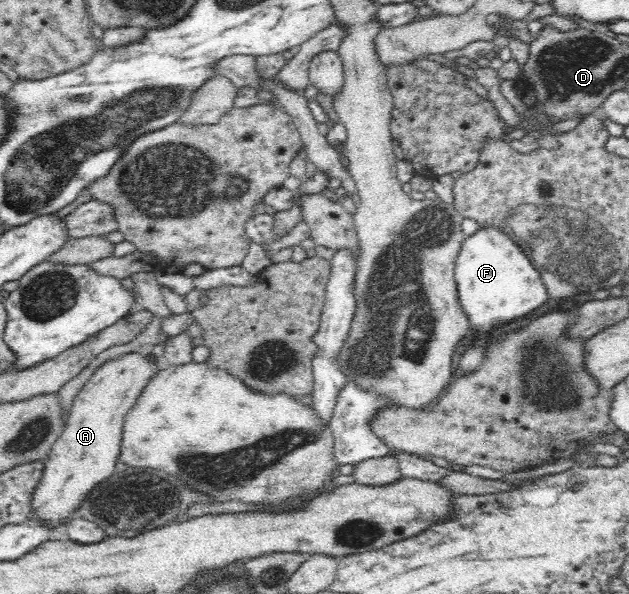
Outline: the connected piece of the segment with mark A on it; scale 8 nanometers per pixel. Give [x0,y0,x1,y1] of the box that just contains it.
[30,352,158,530]

